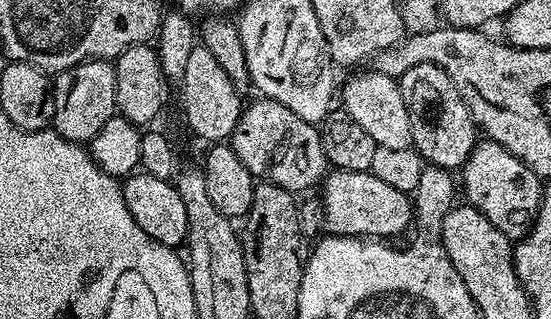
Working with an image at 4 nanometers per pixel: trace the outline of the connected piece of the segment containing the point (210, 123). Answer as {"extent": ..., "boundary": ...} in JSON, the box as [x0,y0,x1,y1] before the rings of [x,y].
{"extent":[181,43,244,143],"boundary":[[[202,43],[196,44],[193,51],[189,51],[189,59],[185,63],[185,75],[181,82],[183,88],[183,113],[187,116],[187,125],[206,143],[223,143],[230,138],[233,127],[237,127],[237,119],[243,113],[244,102],[241,93],[235,89],[233,80],[229,79],[216,56],[207,50]]]}

